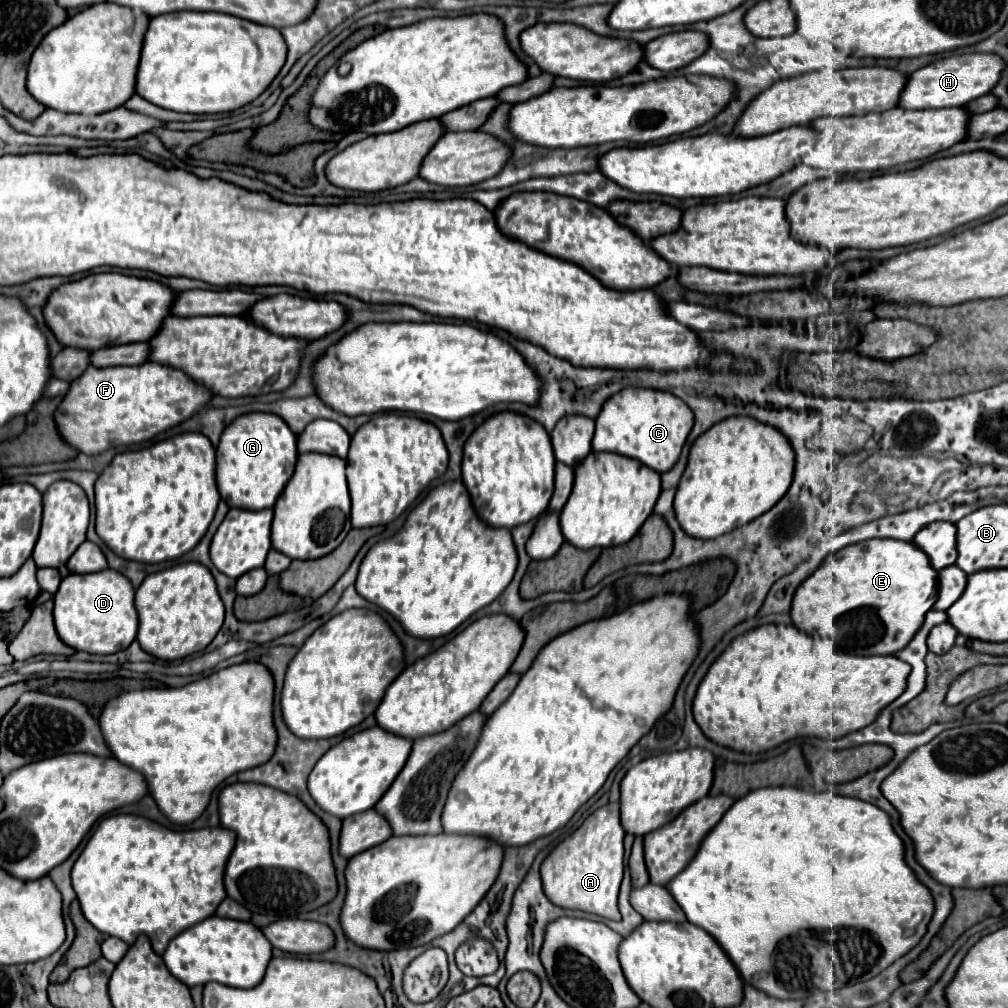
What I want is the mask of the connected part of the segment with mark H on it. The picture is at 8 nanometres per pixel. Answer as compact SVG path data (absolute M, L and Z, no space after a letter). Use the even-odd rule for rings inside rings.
M958 54L958 56L942 58L908 76L898 106L904 110L964 106L970 100L988 94L996 86L1002 68L1004 62L1000 60L1000 56L992 56L992 54Z

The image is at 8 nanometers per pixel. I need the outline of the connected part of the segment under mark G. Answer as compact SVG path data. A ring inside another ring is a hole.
M250 412L238 416L220 438L216 448L216 482L222 500L234 508L246 510L264 510L272 508L286 482L294 474L294 466L298 460L296 436L280 420L280 416L272 416L266 412Z

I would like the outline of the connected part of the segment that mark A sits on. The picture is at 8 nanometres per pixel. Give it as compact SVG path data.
M606 804L598 808L594 814L590 814L584 824L570 834L566 840L562 840L542 862L542 880L544 880L544 892L548 892L548 898L552 904L560 904L562 908L572 908L572 910L584 910L590 914L598 914L602 918L610 920L620 920L618 912L618 888L622 882L624 874L624 828L620 824L620 804Z

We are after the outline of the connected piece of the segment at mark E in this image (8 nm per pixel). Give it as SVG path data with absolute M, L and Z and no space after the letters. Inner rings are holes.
M872 538L842 548L836 554L830 554L822 562L822 566L798 586L790 616L794 626L802 632L828 636L848 654L896 654L914 638L914 634L924 622L924 614L934 606L936 598L938 570L930 564L930 558L916 544L900 542L894 538Z

